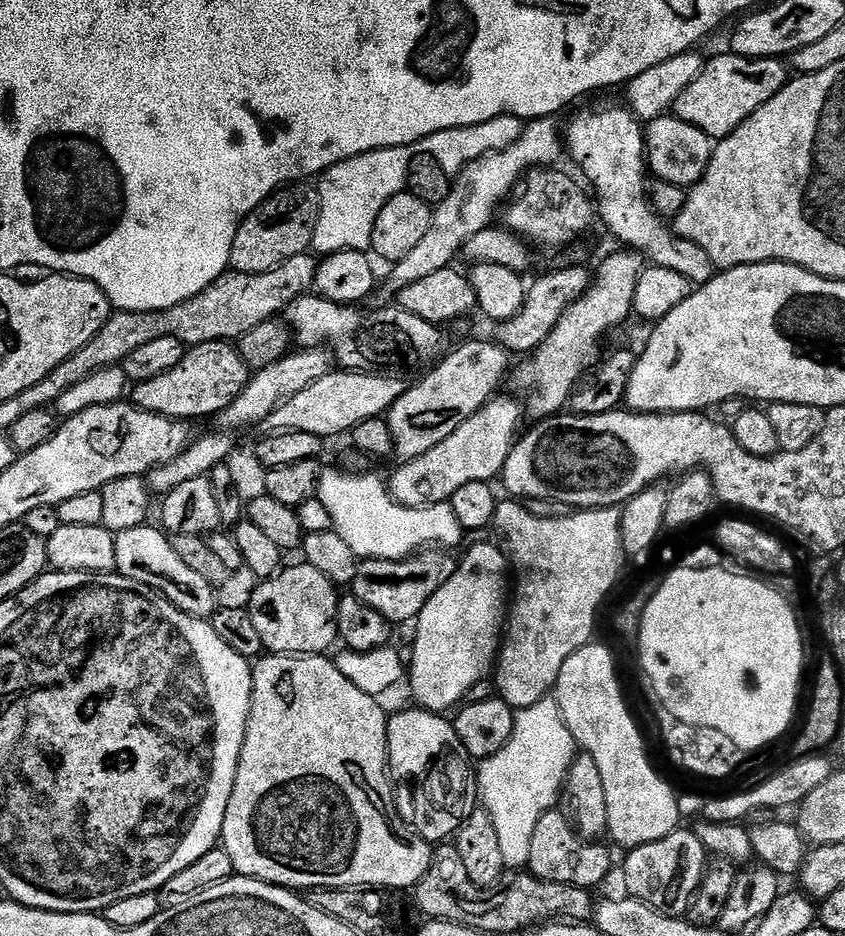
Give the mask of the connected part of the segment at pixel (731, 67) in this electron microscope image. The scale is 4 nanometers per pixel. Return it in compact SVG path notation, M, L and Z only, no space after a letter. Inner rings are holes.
M716 56L705 63L702 74L694 78L676 99L674 115L682 122L698 126L713 141L729 136L754 110L758 110L790 79L789 69L780 58L753 58L751 56Z

